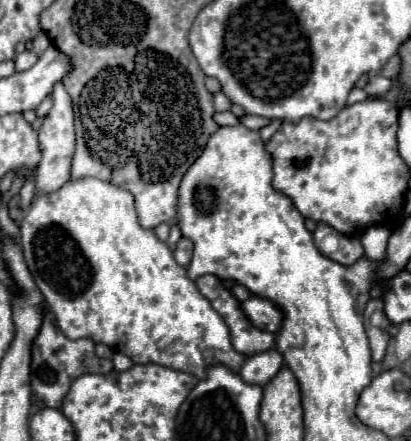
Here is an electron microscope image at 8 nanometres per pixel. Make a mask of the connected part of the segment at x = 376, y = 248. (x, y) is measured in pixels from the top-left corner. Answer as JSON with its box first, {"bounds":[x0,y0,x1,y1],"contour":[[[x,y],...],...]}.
{"bounds":[361,226,391,264],"contour":[[[387,226],[367,228],[367,232],[361,236],[361,244],[365,248],[365,258],[375,264],[383,264],[387,260],[389,236],[391,236],[391,230]]]}

